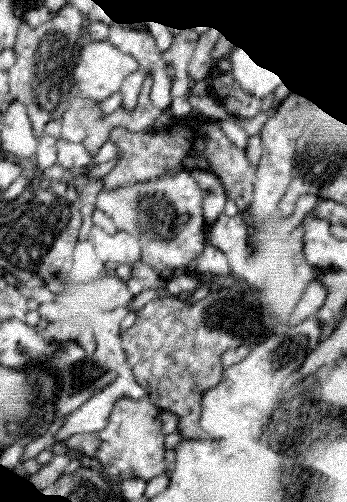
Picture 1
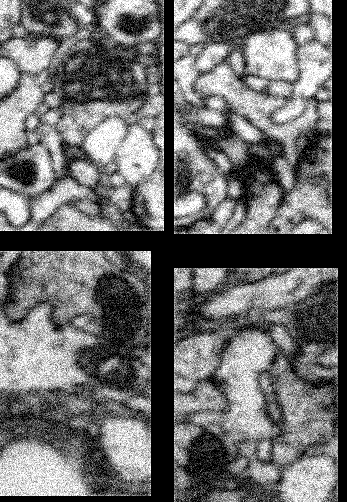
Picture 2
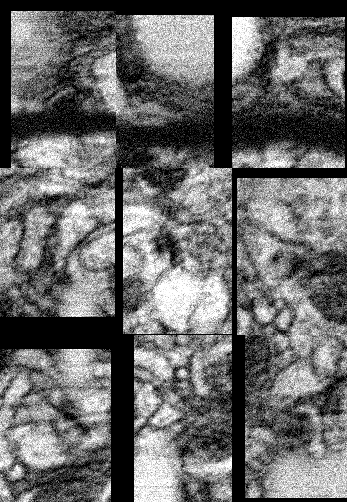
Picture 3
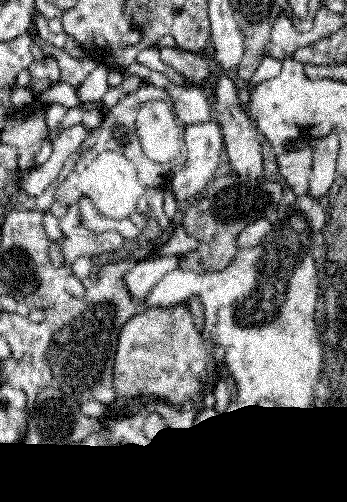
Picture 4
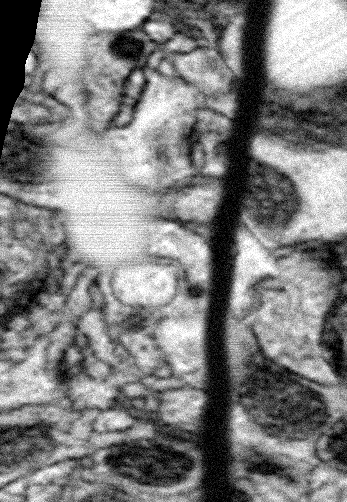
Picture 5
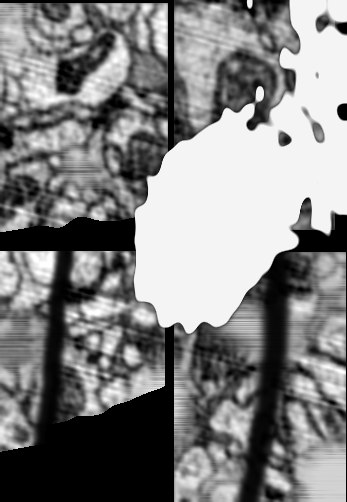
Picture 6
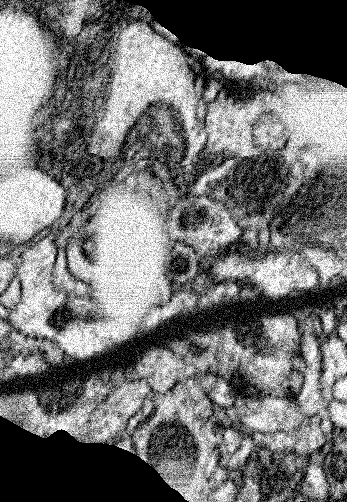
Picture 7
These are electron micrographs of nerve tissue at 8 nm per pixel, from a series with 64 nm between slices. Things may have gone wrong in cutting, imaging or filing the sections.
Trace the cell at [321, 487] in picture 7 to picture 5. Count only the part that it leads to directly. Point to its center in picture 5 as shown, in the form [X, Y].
[31, 414]

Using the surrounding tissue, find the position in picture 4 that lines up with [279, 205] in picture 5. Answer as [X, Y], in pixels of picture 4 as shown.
[249, 317]

